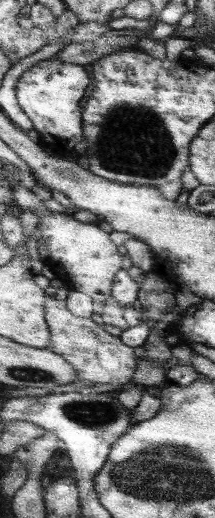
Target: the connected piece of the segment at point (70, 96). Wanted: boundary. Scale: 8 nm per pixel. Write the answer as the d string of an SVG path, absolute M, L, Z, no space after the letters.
M52 56L38 61L20 75L16 85L16 100L31 120L32 129L38 133L49 133L59 141L71 141L73 137L81 141L83 122L80 101L86 95L90 82L88 67L65 63Z

